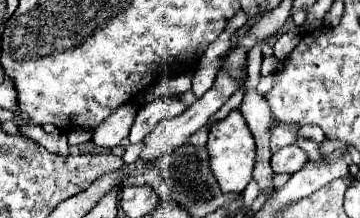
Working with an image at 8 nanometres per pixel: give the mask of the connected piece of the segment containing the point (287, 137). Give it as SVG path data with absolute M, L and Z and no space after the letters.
M276 125L272 129L272 139L270 139L270 151L276 153L278 149L286 147L286 145L294 145L296 143L296 137L298 137L298 129L300 125Z

